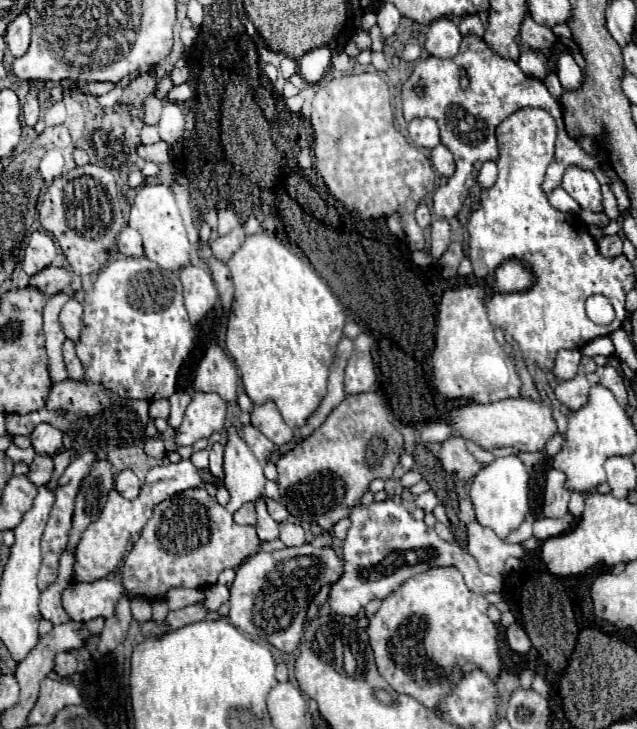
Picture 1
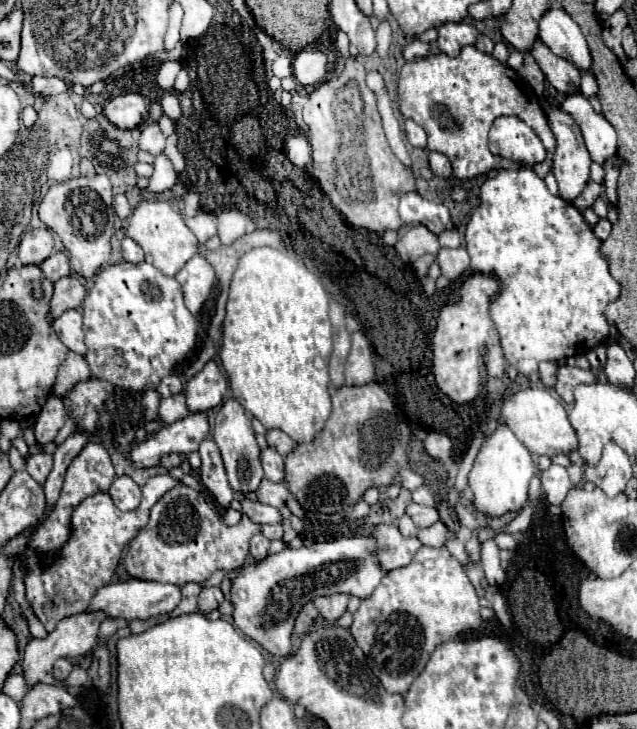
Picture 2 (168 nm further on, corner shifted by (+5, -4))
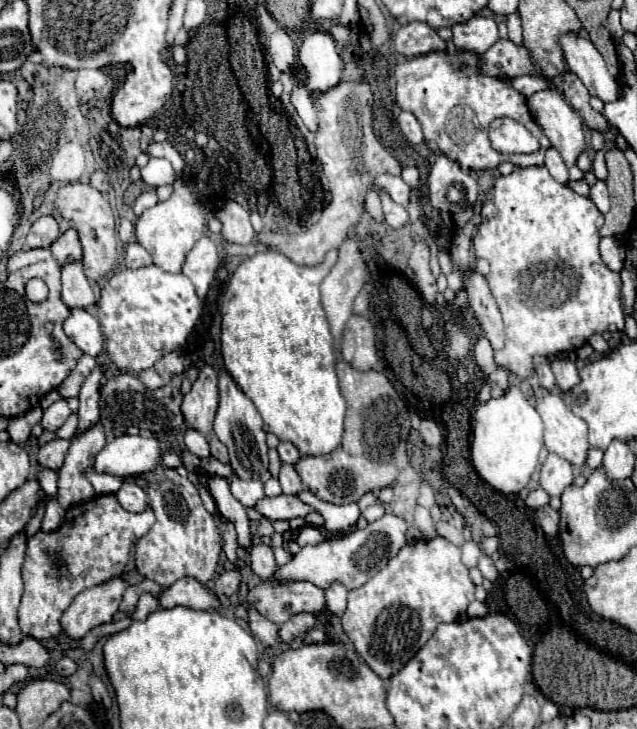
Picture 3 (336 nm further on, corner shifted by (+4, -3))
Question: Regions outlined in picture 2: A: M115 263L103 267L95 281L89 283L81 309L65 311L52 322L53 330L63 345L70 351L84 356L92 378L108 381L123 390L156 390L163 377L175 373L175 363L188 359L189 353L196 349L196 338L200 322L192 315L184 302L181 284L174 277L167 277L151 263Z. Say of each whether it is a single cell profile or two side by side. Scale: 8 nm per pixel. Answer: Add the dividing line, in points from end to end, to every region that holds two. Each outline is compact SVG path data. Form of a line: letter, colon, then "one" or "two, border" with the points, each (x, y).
A: two, border (81, 309), (81, 328), (86, 347), (84, 355)

